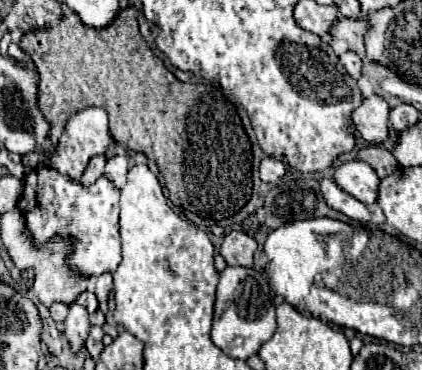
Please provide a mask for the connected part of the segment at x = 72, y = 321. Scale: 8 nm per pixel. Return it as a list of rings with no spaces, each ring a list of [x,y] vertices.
[[[71,304],[69,316],[65,318],[65,336],[75,354],[85,348],[85,342],[89,338],[89,328],[91,328],[91,324],[89,324],[87,310],[79,304]]]

